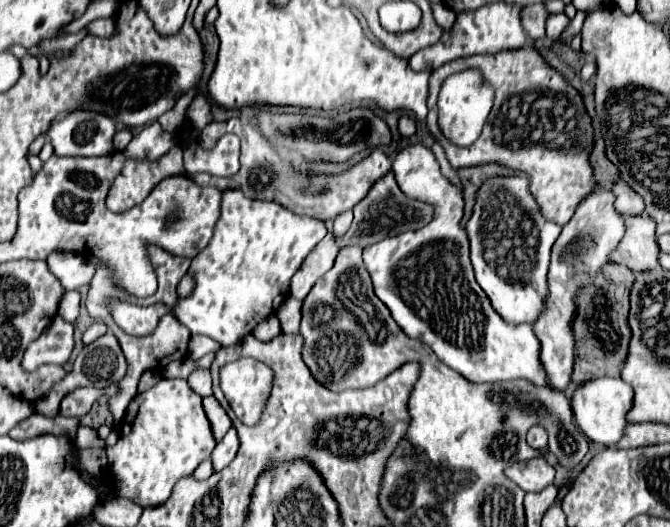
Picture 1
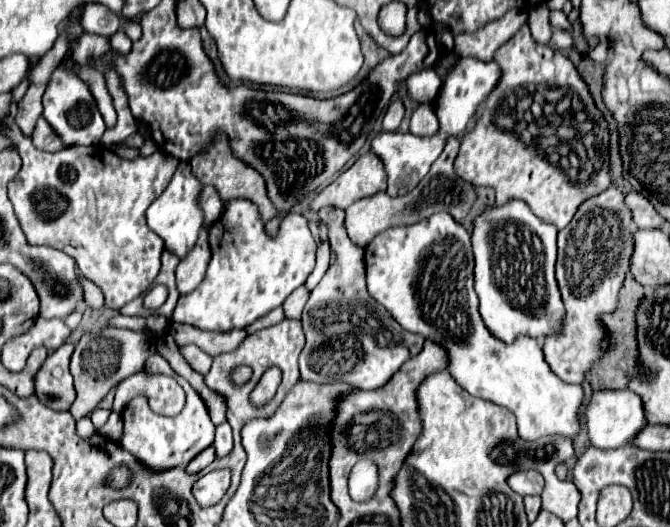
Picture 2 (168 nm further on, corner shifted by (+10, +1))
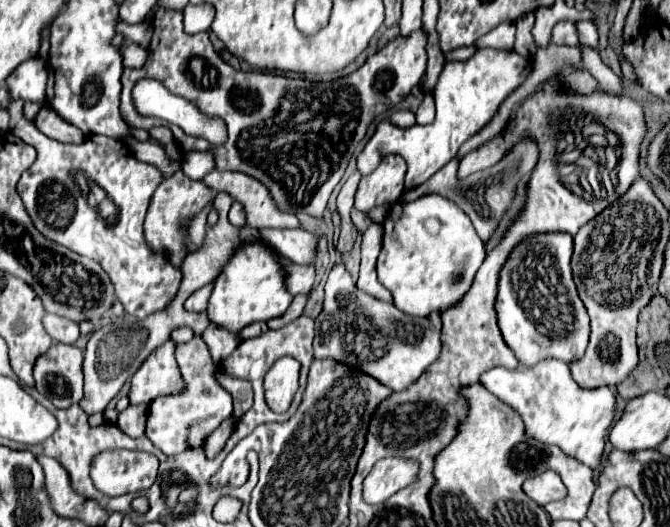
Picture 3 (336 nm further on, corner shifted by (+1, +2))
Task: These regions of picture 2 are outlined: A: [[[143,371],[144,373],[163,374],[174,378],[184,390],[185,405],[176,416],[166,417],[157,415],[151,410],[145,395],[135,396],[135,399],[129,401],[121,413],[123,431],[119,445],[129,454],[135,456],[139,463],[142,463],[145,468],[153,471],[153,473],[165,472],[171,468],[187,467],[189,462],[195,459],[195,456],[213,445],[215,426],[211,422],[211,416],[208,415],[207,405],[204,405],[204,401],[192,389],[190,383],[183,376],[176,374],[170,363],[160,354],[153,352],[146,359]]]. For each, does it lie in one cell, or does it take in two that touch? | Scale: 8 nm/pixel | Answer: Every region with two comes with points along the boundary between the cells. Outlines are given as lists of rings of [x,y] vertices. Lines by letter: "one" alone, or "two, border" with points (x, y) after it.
A: one

